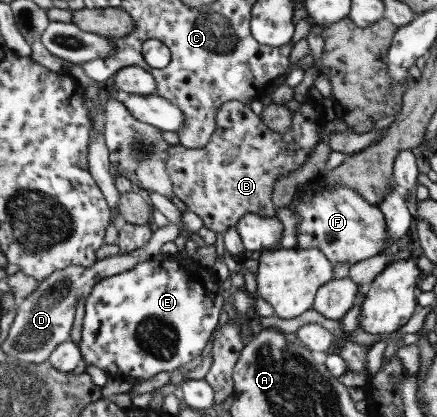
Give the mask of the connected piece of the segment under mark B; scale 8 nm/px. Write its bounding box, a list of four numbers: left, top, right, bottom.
[165,96,324,234]

